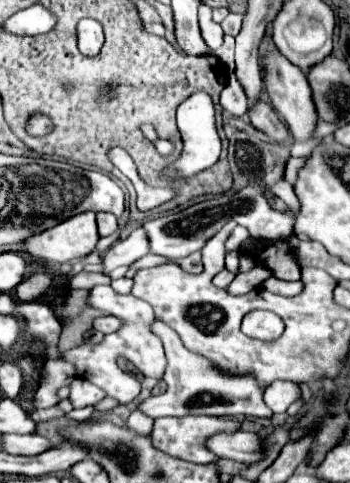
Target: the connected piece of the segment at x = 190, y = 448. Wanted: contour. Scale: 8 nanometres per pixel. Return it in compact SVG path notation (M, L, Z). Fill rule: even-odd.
M190 415L190 417L162 417L156 419L154 429L152 429L152 441L154 447L158 447L160 451L190 461L190 463L214 463L220 457L214 455L208 447L206 441L216 435L216 433L234 433L240 431L240 421L236 419L226 419L226 417L208 417L208 415Z

